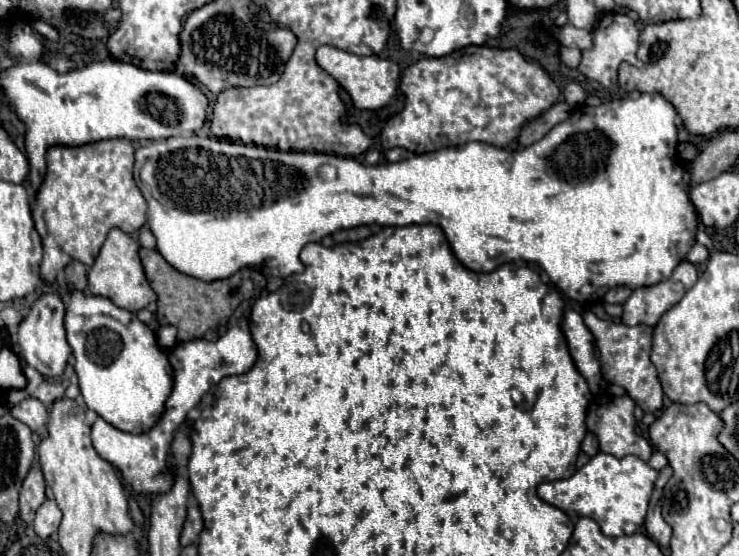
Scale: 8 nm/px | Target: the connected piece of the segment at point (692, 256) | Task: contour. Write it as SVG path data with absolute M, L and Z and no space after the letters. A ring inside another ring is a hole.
M695 245L695 247L689 251L689 255L687 255L687 259L689 259L691 263L703 263L703 261L707 261L707 257L709 257L709 251L707 251L707 247L703 247L703 245Z

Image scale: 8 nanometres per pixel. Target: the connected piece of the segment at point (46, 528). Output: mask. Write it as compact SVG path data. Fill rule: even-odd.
M45 501L39 509L37 509L37 515L35 515L35 521L33 521L33 529L39 537L49 537L51 533L57 531L61 523L61 511L57 509L55 501Z

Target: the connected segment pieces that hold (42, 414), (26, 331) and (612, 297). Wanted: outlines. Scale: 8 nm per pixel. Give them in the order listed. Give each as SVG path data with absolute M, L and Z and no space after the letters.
M31 397L25 399L25 401L21 401L19 405L13 405L11 407L11 415L15 419L19 419L21 423L25 423L31 431L41 429L47 423L47 417L49 417L47 407L41 401L31 399Z
M45 293L33 303L29 315L21 321L21 327L19 327L19 353L25 357L27 365L37 369L43 377L61 377L65 367L67 367L71 347L65 339L63 319L65 319L65 305L63 305L61 297L57 293Z
M627 287L611 289L611 291L607 291L607 295L605 295L605 303L619 303L619 305L623 305L623 303L629 299L629 293L631 293L631 289L627 289Z

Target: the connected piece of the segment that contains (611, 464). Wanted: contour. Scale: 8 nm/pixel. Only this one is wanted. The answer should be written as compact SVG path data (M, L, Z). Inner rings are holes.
M597 453L573 477L541 483L537 487L537 495L543 501L565 511L567 515L573 513L577 517L589 517L597 521L603 535L619 537L619 535L631 535L639 531L639 527L643 525L655 479L657 471L635 455L617 459L609 453Z

